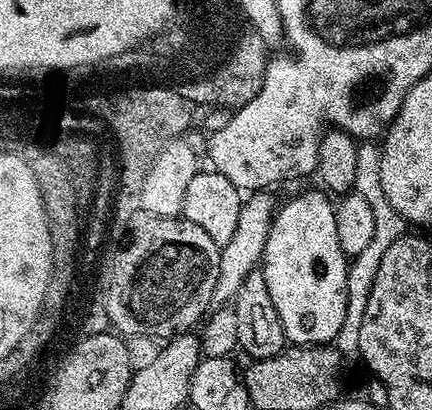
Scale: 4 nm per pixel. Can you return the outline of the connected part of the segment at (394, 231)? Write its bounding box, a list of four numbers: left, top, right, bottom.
[333,139,407,362]

